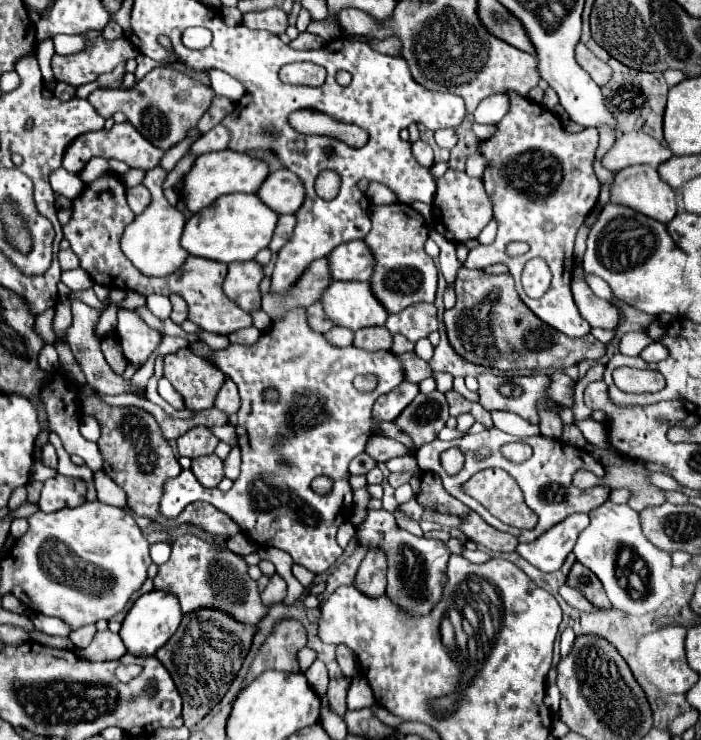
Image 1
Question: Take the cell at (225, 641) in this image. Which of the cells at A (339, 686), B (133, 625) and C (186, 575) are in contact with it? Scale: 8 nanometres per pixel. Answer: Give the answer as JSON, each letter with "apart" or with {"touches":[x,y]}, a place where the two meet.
{"A":"apart","B":{"touches":[171,635]},"C":{"touches":[223,610]}}

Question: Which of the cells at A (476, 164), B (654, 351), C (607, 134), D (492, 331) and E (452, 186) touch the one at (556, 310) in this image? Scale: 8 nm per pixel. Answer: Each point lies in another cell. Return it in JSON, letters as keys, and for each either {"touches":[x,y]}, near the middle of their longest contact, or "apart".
{"A":{"touches":[483,160]},"B":"apart","C":{"touches":[598,142]},"D":{"touches":[538,316]},"E":{"touches":[488,197]}}

